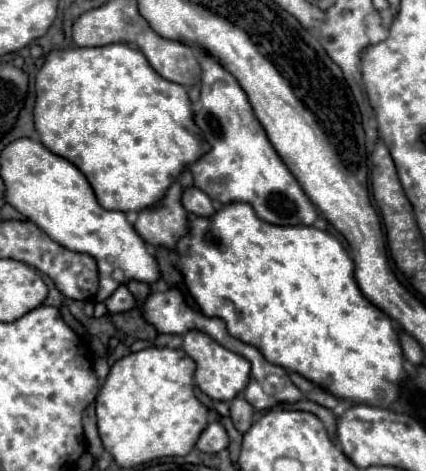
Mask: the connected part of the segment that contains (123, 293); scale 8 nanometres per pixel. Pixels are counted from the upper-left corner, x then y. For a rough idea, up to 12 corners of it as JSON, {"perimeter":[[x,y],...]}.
{"perimeter":[[120,285],[106,299],[110,313],[124,313],[136,299]]}

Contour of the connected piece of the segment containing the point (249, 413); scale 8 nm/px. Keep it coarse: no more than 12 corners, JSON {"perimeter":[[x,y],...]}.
{"perimeter":[[242,397],[230,401],[230,419],[240,433],[254,421],[254,409]]}

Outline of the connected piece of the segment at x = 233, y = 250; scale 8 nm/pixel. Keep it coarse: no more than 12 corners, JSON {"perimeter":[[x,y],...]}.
{"perimeter":[[248,203],[192,217],[208,317],[340,399],[406,379],[334,235]]}

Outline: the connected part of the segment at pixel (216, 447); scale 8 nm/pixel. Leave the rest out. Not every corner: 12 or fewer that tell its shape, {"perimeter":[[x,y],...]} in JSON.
{"perimeter":[[218,421],[202,431],[196,449],[220,453],[228,447],[228,433]]}

